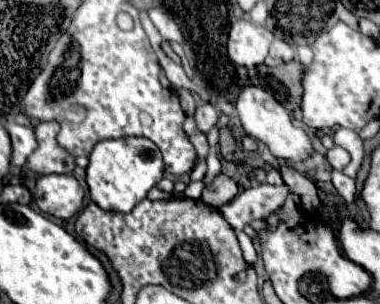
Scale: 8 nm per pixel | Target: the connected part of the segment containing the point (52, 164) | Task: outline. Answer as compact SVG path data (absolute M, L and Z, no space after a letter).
M56 121L38 123L34 131L38 139L38 149L28 157L28 169L38 175L72 173L76 167L74 157L56 141L60 125Z

